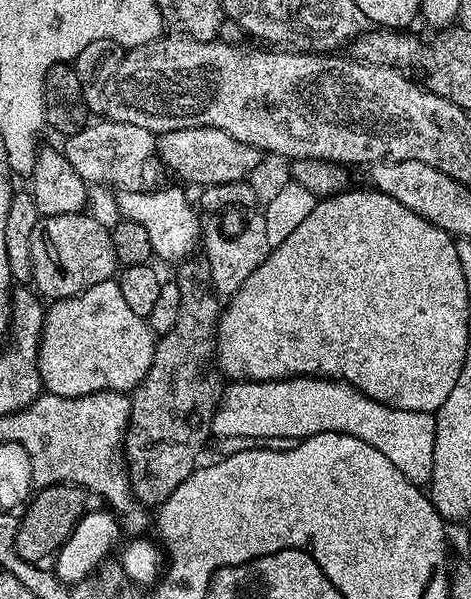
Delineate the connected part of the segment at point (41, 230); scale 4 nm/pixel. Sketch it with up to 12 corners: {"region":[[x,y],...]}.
{"region":[[45,215],[30,233],[31,282],[69,299],[117,274],[111,230]]}

